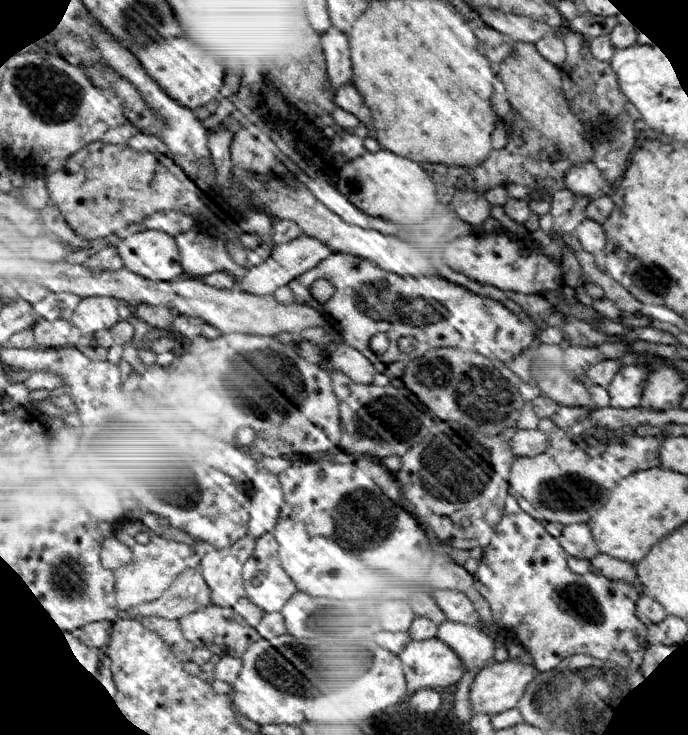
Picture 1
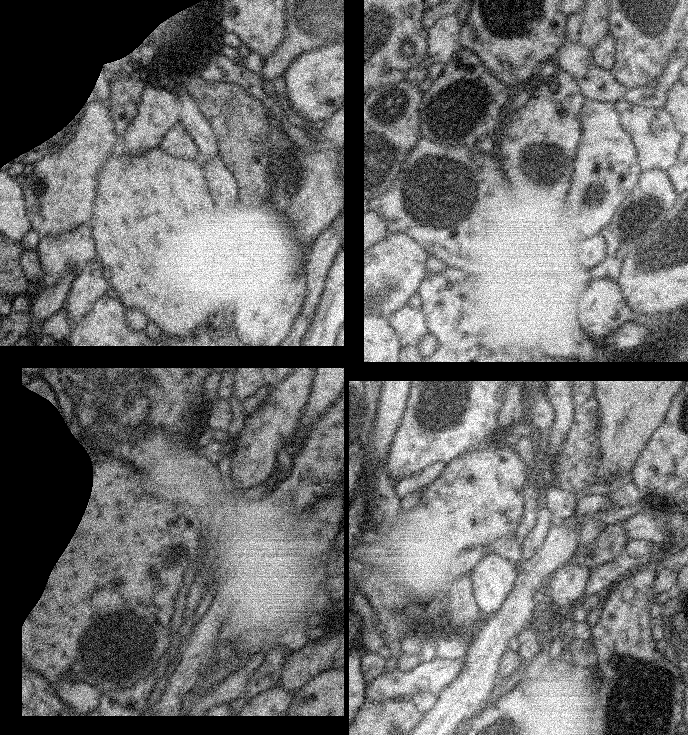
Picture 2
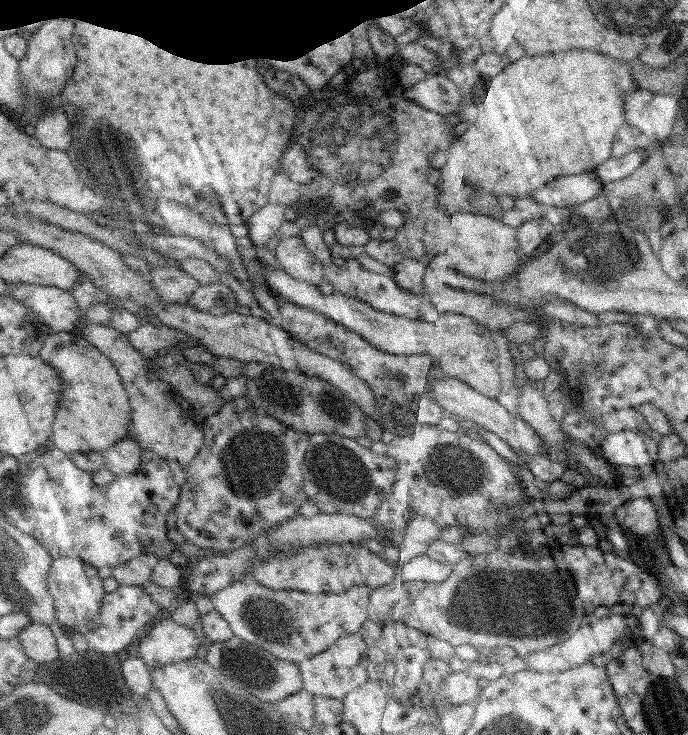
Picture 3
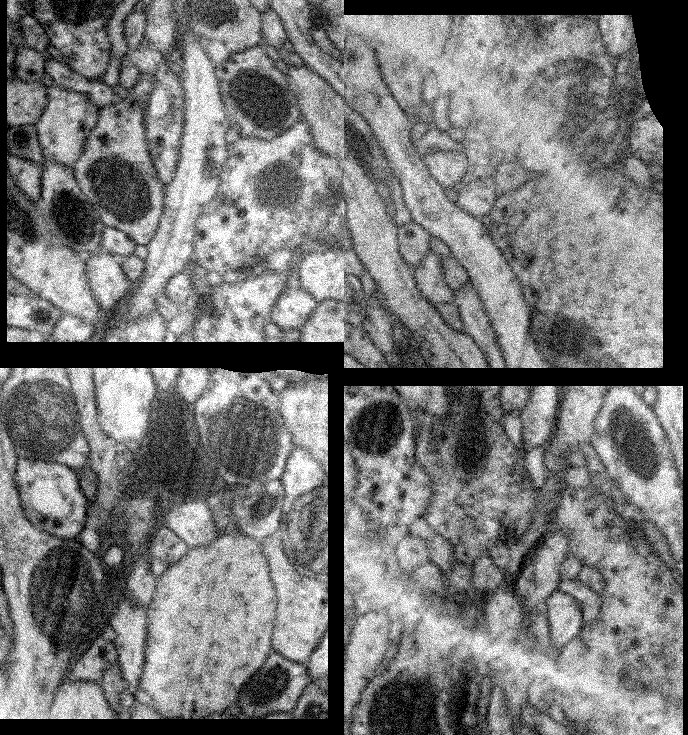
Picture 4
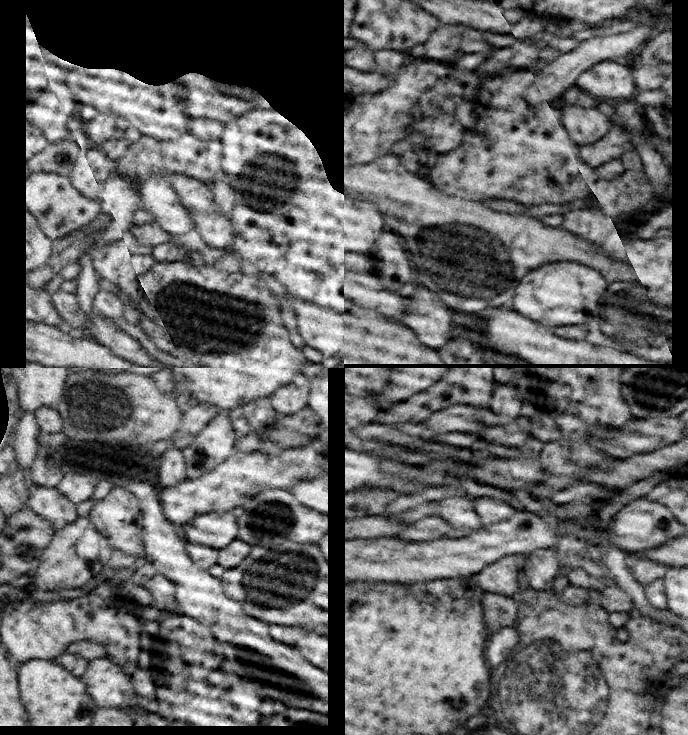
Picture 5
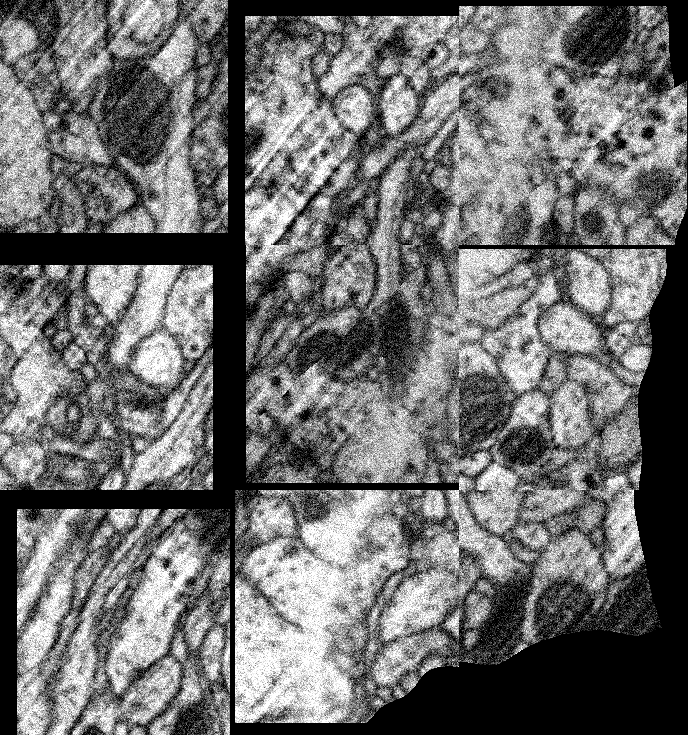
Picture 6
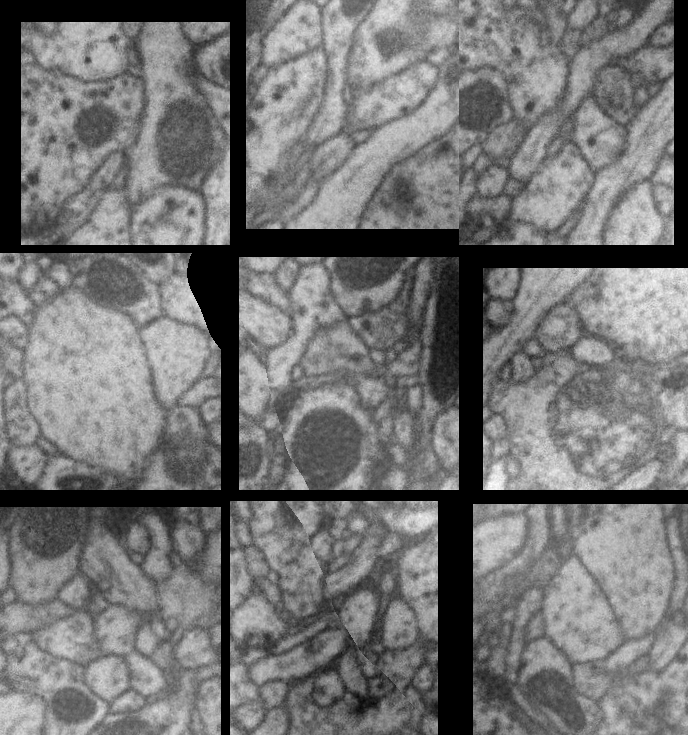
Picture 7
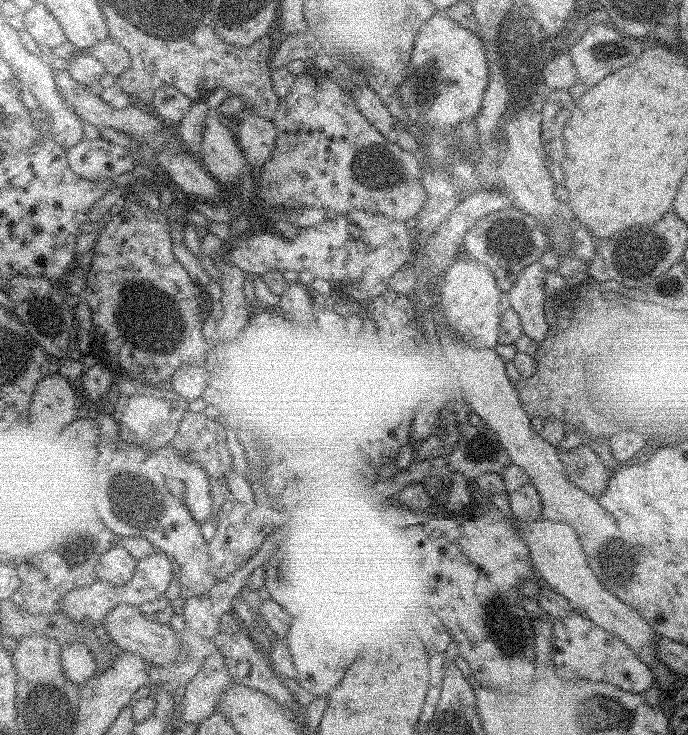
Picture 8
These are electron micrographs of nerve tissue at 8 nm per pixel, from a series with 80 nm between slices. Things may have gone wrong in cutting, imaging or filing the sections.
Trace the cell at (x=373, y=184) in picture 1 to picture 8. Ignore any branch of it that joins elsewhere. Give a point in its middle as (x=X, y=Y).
(x=471, y=302)

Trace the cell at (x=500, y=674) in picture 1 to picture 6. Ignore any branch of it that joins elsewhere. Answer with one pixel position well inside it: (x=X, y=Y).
(x=423, y=602)

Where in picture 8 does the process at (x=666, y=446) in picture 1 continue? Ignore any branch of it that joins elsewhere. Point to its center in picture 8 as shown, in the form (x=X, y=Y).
(x=505, y=716)

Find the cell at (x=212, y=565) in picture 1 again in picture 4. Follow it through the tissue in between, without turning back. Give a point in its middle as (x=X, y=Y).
(x=19, y=104)

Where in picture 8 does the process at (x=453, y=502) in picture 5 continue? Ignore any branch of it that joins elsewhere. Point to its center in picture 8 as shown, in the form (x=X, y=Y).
(x=525, y=504)

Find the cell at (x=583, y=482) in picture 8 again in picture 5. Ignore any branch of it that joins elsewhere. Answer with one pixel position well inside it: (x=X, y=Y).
(x=499, y=610)

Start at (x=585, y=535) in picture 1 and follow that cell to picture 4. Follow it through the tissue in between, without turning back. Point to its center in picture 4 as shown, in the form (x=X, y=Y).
(x=291, y=310)

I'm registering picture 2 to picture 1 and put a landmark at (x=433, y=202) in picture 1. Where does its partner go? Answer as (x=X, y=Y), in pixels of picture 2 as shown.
(x=248, y=341)

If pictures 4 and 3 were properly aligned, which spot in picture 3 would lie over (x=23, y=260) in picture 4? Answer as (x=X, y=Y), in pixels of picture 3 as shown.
(x=206, y=724)

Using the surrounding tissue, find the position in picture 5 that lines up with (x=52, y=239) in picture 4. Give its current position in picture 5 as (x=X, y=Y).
(x=263, y=496)

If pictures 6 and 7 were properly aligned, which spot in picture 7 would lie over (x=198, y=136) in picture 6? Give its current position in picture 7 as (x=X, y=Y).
(x=130, y=109)

